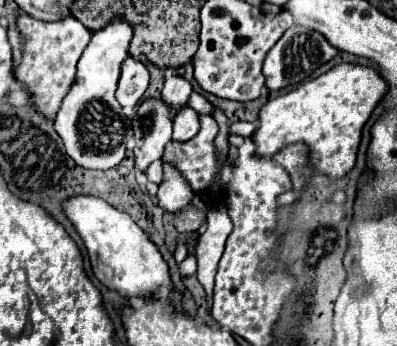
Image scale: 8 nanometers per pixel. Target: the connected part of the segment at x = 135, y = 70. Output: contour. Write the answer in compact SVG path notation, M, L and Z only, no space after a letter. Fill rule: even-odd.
M129 56L121 66L121 78L119 78L119 88L117 88L119 104L123 108L137 106L147 86L149 86L147 68Z

